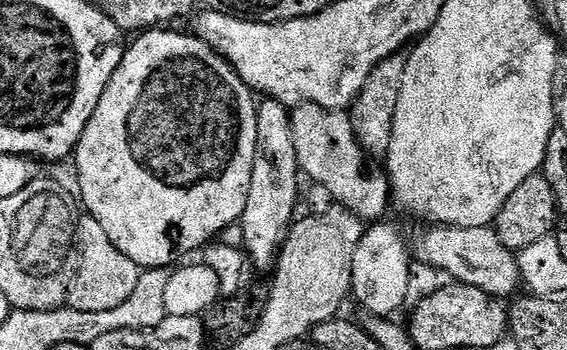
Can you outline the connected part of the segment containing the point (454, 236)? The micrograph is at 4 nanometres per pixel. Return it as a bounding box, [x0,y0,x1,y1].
[414,226,521,298]

